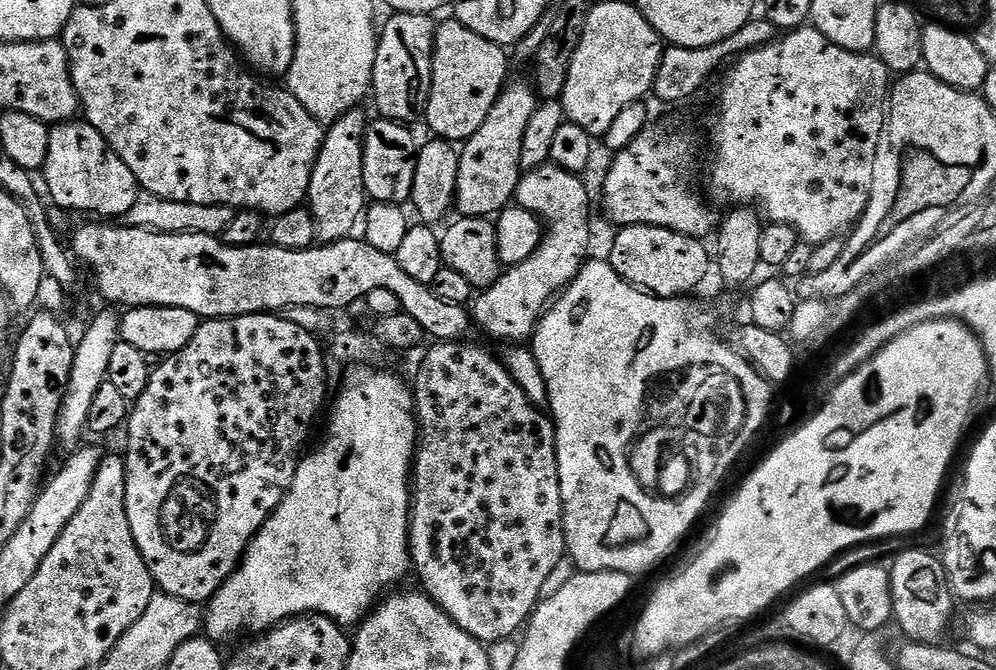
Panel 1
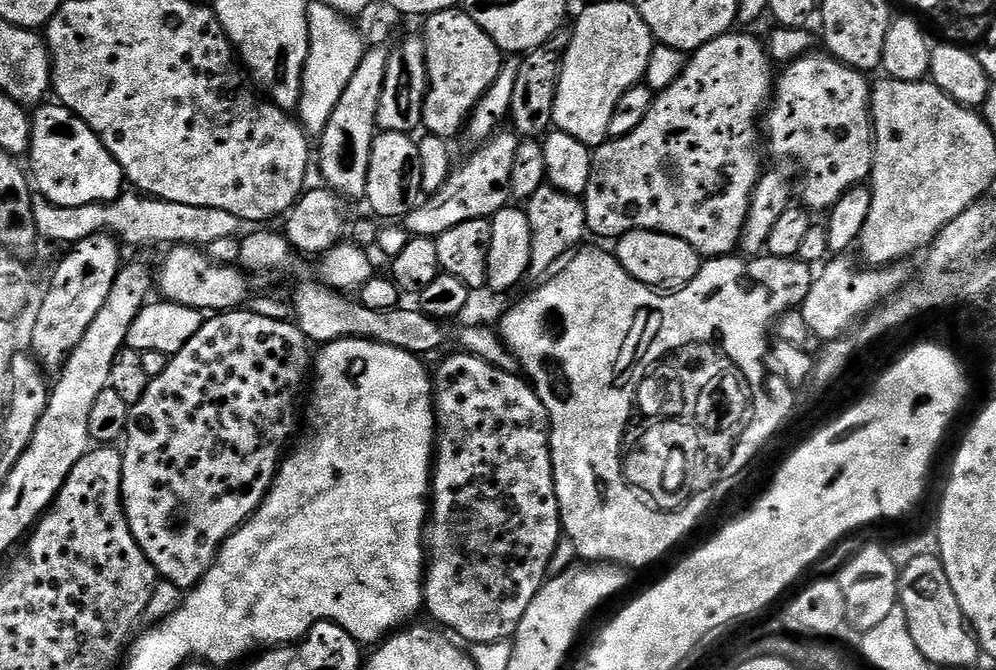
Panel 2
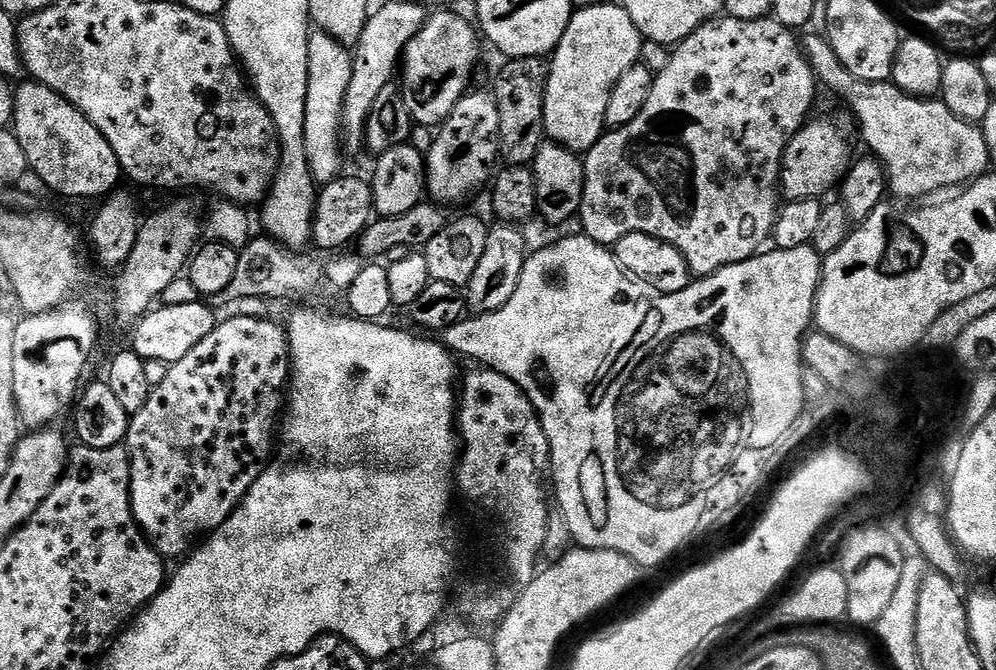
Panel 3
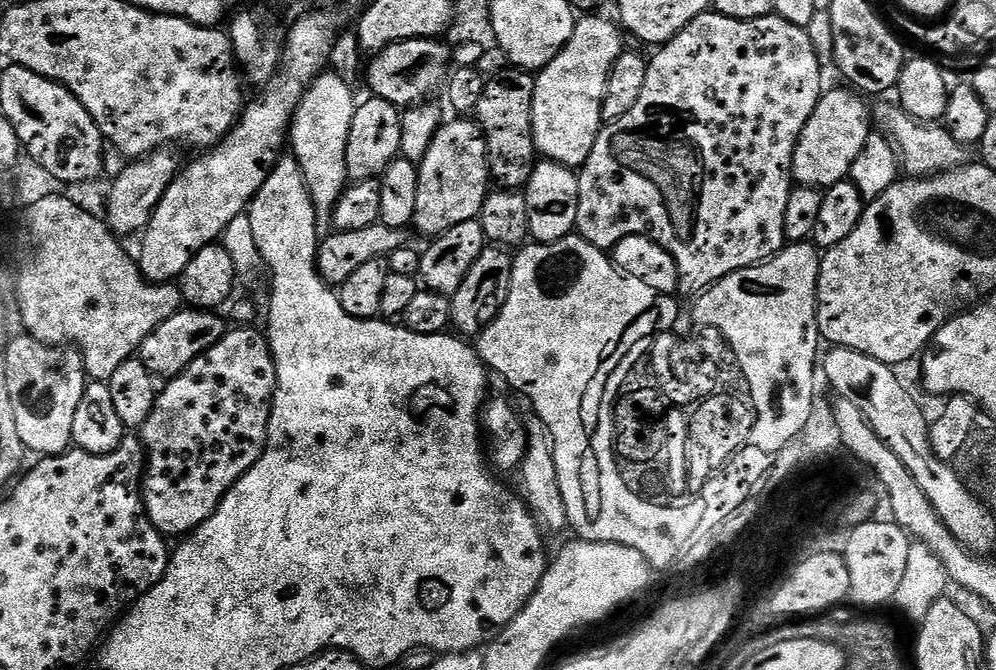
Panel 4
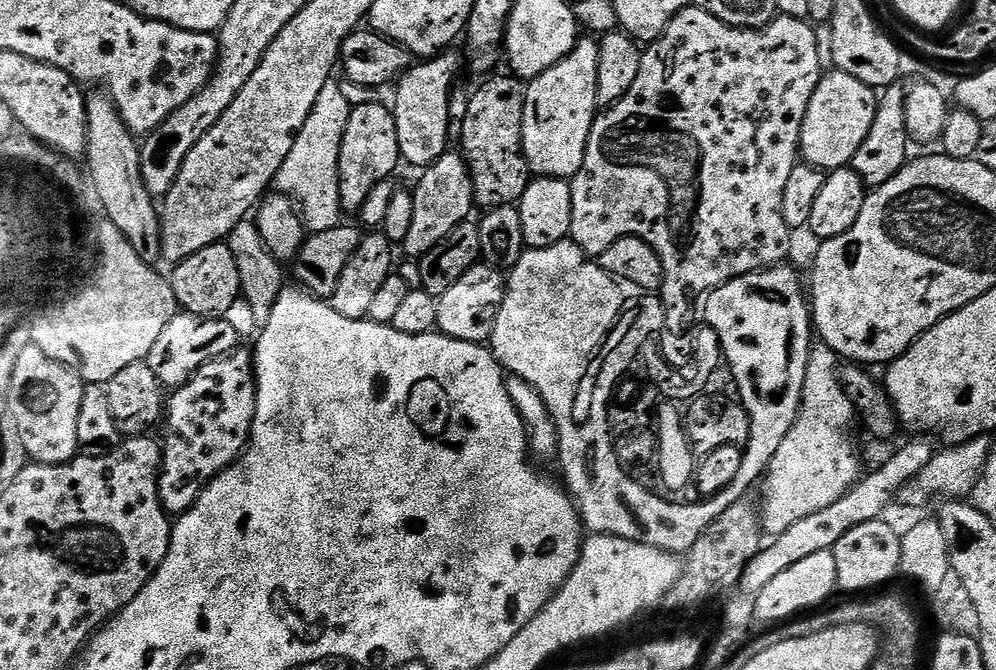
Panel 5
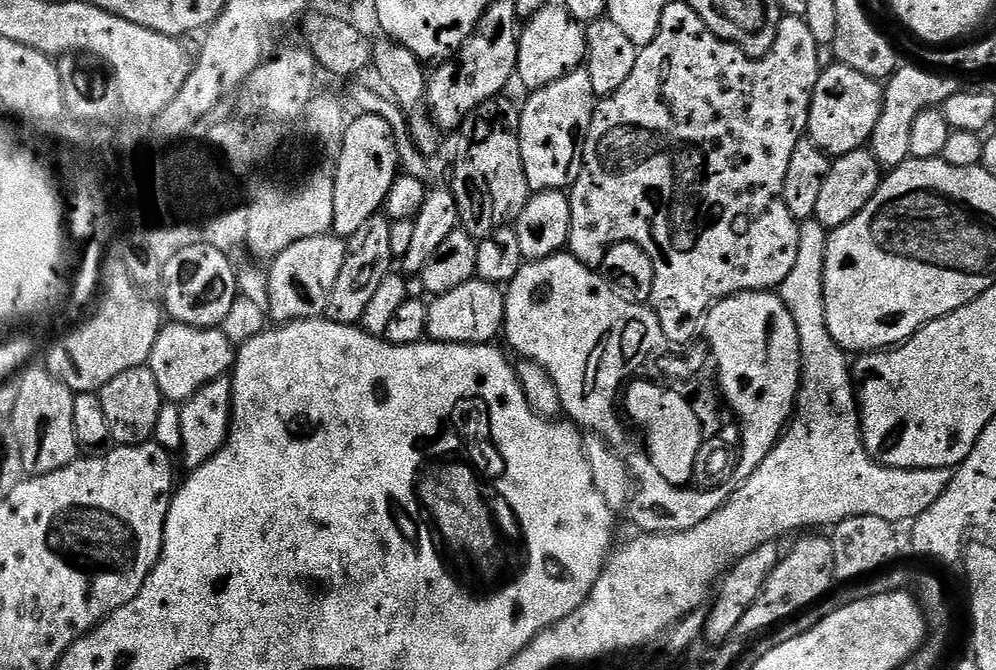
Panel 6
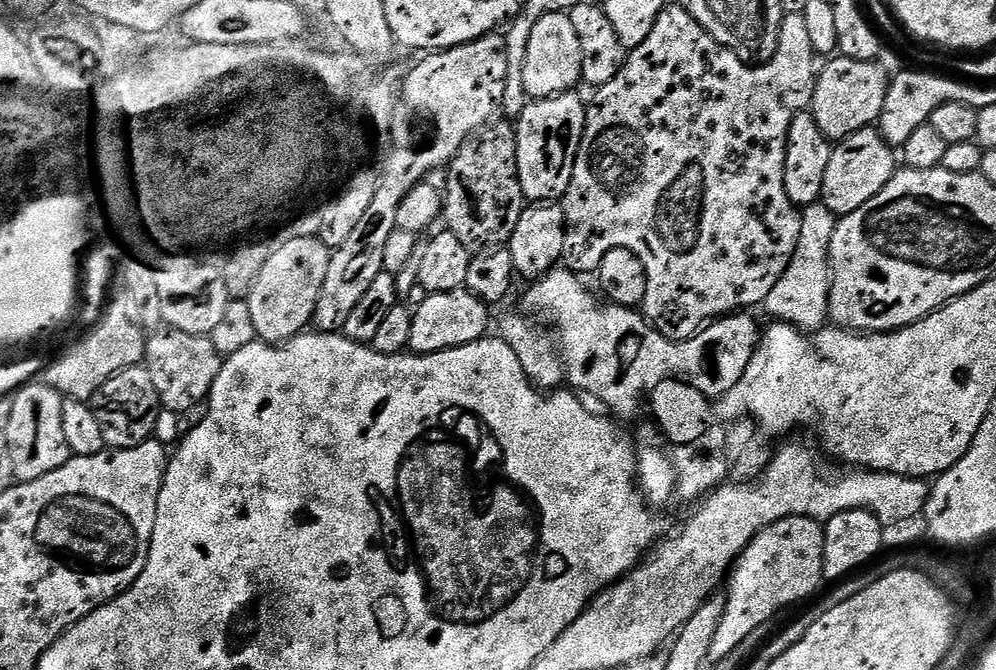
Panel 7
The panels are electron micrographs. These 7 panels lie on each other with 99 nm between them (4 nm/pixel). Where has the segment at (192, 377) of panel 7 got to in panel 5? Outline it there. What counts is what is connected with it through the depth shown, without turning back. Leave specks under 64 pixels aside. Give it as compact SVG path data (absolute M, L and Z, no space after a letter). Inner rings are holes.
M181 311L159 335L158 342L150 350L146 362L152 367L165 389L175 390L181 388L186 382L190 382L192 375L202 370L206 362L214 362L218 358L235 352L241 340L240 336L234 332L234 327L230 326L225 318L195 316Z

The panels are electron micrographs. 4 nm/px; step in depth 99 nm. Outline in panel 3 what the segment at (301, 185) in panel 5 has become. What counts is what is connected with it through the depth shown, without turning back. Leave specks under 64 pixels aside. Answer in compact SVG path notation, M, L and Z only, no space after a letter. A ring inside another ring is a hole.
M313 31L308 37L308 85L306 86L306 120L304 141L306 142L306 158L317 185L329 184L341 175L345 157L342 155L342 137L340 135L340 115L344 109L346 90L350 86L353 53L332 36L323 31Z

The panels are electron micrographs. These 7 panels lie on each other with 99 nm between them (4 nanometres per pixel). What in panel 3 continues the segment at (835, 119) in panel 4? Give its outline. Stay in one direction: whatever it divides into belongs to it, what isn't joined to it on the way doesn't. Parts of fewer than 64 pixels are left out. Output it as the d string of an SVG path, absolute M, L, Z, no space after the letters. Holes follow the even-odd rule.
M809 119L786 146L780 167L780 190L785 201L820 200L847 175L852 148L840 124L832 120ZM849 159L849 160L848 160Z

